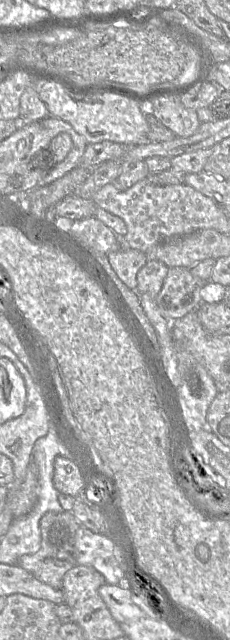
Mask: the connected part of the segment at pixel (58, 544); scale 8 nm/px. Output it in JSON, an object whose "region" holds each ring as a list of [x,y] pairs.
{"region":[[[63,511],[60,513],[47,512],[40,520],[40,549],[34,554],[21,556],[17,565],[31,573],[39,581],[54,589],[62,590],[64,575],[77,565],[74,540],[80,526],[81,525],[70,511]]]}

